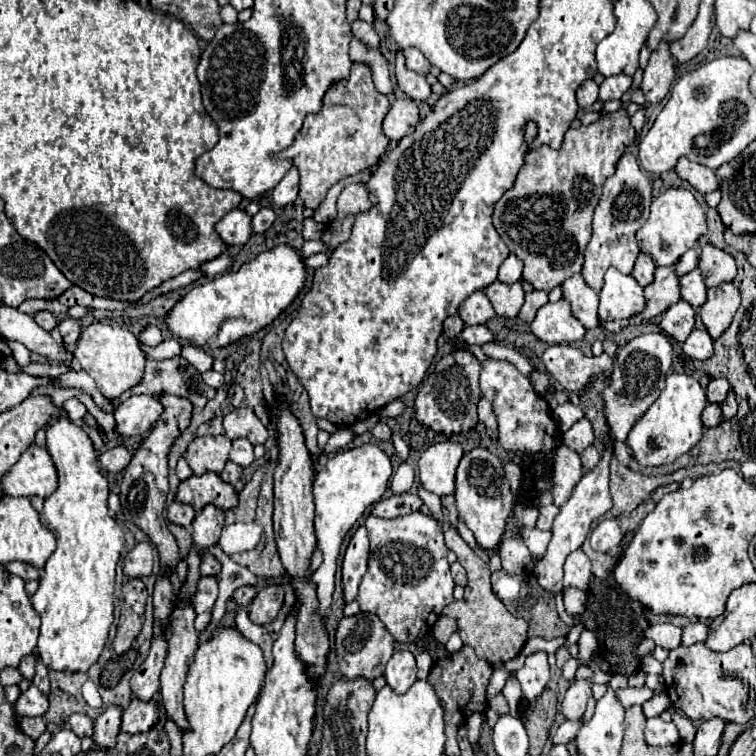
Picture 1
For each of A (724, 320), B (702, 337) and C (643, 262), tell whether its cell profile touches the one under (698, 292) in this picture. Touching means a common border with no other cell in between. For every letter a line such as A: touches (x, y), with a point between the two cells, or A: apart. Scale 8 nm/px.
A: touches (705, 301)
B: apart
C: apart

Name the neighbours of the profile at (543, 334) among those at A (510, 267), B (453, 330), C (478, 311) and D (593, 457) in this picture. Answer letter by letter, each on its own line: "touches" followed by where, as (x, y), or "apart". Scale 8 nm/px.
A: apart
B: apart
C: apart
D: apart

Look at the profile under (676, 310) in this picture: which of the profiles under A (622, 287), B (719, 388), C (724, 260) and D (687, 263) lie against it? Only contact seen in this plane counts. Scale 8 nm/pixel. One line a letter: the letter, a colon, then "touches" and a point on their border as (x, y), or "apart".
A: apart
B: apart
C: apart
D: apart

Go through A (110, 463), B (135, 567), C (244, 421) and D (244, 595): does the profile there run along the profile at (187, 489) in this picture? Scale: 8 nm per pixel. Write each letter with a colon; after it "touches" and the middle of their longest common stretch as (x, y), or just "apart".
A: apart
B: apart
C: apart
D: apart

